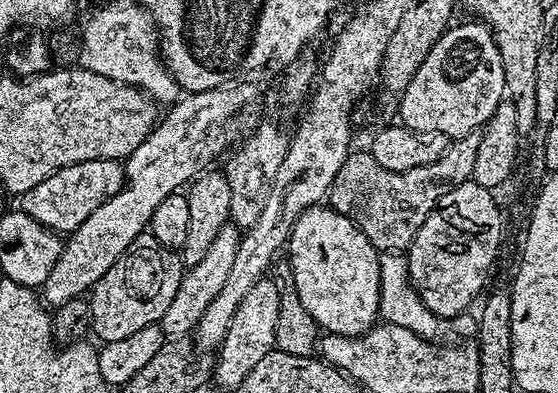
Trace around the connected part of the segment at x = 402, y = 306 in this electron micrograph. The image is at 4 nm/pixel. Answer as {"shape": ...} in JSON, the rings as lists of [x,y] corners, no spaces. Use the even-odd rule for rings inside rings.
{"shape":[[[402,253],[379,254],[380,261],[380,305],[378,314],[392,325],[404,325],[420,337],[431,341],[466,341],[477,336],[478,320],[470,313],[454,315],[451,319],[441,319],[418,296],[410,283],[410,265],[407,256]]]}

